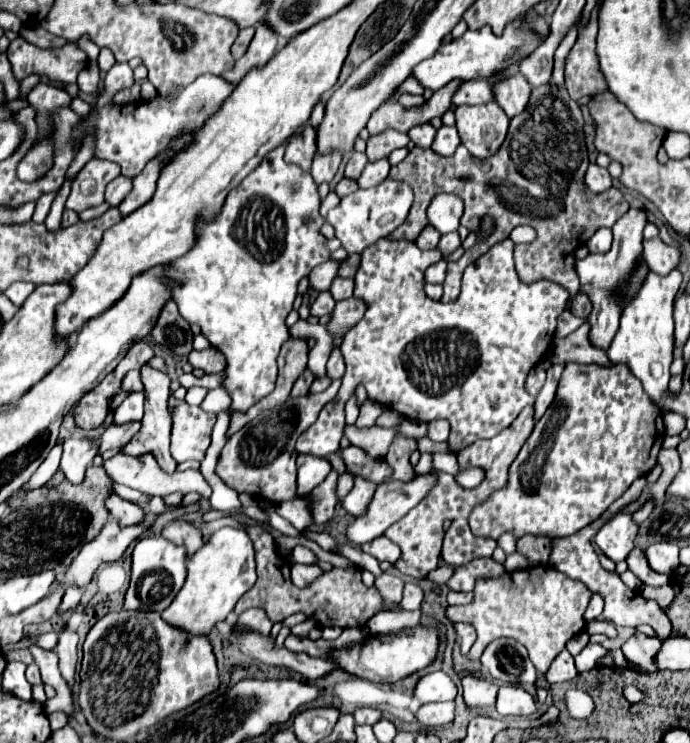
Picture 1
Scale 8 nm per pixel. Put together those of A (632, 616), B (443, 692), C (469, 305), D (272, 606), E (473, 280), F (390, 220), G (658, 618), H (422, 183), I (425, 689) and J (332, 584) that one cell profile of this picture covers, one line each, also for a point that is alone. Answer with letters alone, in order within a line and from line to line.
A G
B I
C E
D J
F
H

